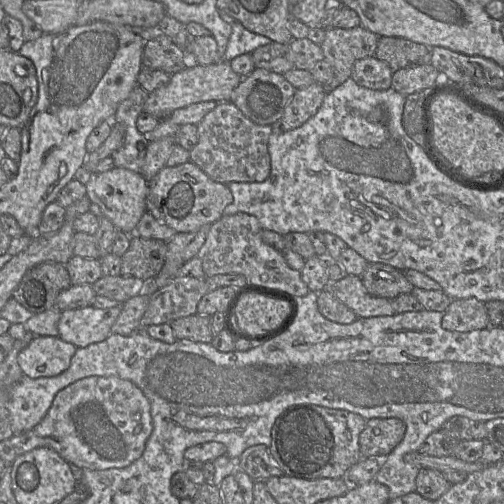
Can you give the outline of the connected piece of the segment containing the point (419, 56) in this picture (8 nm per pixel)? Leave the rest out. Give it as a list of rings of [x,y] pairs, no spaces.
[[[379,37],[374,57],[387,63],[394,71],[431,64],[430,47],[399,37]]]

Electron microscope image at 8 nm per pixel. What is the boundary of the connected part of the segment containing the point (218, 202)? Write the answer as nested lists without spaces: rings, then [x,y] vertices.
[[[186,162],[177,166],[166,166],[151,179],[146,212],[177,233],[187,233],[219,220],[232,201],[233,195],[226,184],[213,181],[197,165]]]

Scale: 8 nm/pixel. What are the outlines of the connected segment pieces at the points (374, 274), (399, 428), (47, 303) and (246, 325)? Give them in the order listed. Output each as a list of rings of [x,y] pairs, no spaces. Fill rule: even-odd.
[[[369,263],[361,279],[369,294],[391,300],[414,288],[402,270],[384,263]]]
[[[398,418],[367,420],[359,436],[362,458],[385,458],[402,441],[405,432],[406,425]]]
[[[44,262],[32,267],[12,298],[33,314],[55,308],[58,295],[72,285],[65,264]]]
[[[256,293],[245,294],[235,310],[238,327],[254,335],[280,330],[295,315],[294,304]]]

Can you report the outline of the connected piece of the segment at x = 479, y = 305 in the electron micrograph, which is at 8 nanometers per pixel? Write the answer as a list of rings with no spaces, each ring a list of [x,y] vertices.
[[[476,298],[453,299],[443,312],[441,325],[453,332],[471,332],[490,326],[485,304]]]

